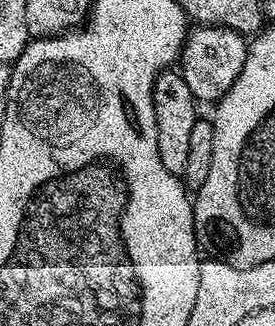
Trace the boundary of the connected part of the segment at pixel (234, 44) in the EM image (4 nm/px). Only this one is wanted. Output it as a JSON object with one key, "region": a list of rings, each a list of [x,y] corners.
{"region":[[[202,24],[195,27],[185,37],[185,45],[179,57],[180,74],[191,86],[193,99],[198,102],[221,100],[231,86],[235,86],[235,78],[243,70],[243,62],[247,62],[249,44],[240,32],[223,28],[220,24]]]}

